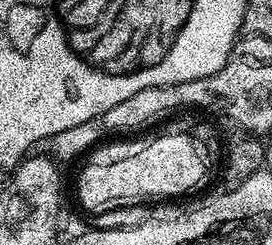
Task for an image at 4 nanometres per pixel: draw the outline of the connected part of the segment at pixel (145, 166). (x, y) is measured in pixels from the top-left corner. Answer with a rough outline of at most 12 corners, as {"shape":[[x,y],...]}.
{"shape":[[162,135],[135,155],[88,164],[79,205],[114,211],[170,199],[205,177],[191,136]]}

